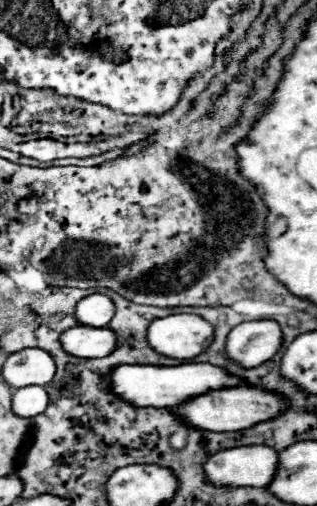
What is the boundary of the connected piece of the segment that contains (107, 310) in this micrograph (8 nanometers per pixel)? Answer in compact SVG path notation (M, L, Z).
M99 292L83 298L75 308L75 316L77 316L79 324L95 326L95 328L107 326L111 322L113 314L115 314L113 300L107 294L99 294Z

